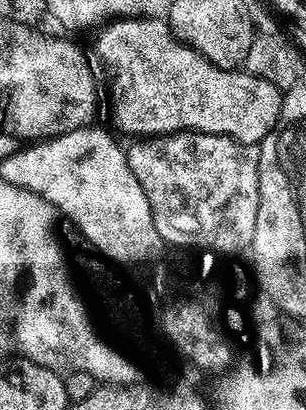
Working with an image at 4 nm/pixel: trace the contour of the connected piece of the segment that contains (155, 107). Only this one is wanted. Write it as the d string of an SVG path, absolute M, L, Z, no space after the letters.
M122 16L110 20L111 23L105 26L97 37L95 49L100 59L109 67L115 67L115 75L117 82L113 85L113 95L111 97L111 113L116 127L127 135L135 135L134 138L156 138L161 135L173 135L177 131L202 131L203 133L215 133L216 135L226 135L240 143L260 144L261 140L268 136L272 127L278 126L281 115L281 107L283 108L283 95L278 91L275 85L271 85L267 81L263 81L259 77L249 74L244 69L236 71L223 71L209 63L201 56L201 54L192 47L188 47L182 43L173 33L172 27L164 18L158 16Z

